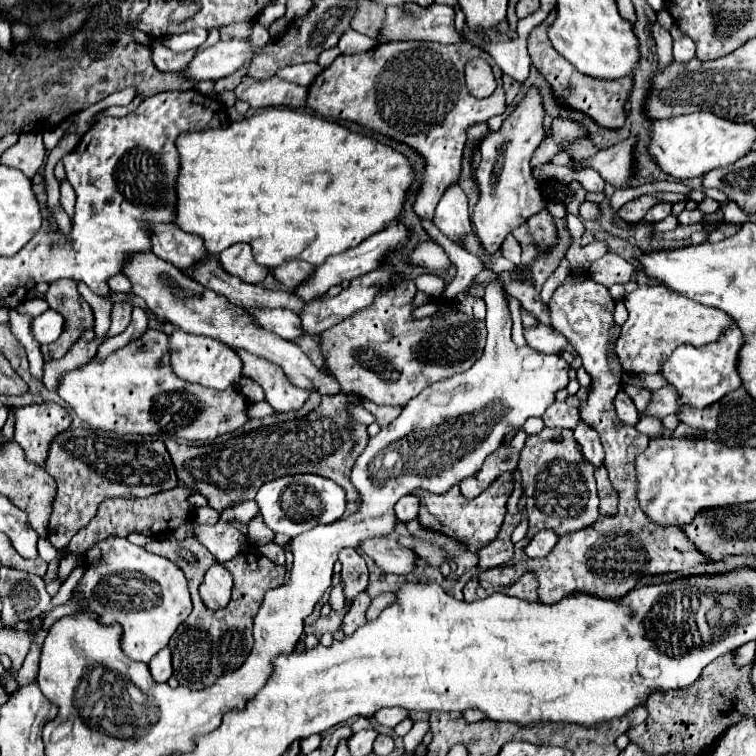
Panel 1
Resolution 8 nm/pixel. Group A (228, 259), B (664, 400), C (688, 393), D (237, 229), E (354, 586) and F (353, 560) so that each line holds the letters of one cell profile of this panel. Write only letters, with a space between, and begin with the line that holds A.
A
B
C
D
E F

